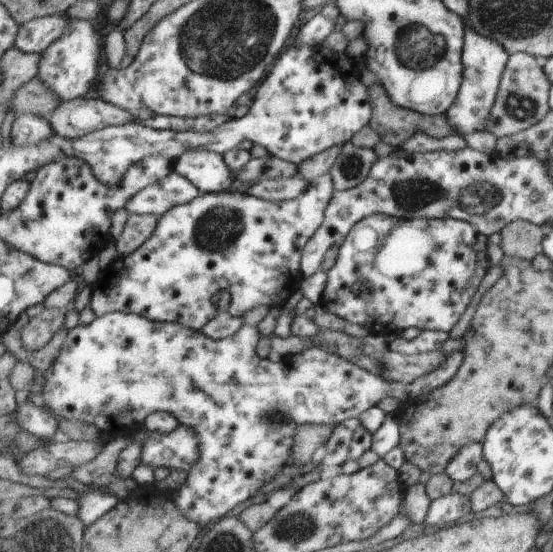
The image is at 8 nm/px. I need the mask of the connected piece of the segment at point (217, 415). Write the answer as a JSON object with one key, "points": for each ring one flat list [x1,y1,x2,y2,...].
{"points":[[123,311,107,313,86,326,77,325,69,330,58,358,44,374,45,406,66,420,93,425,107,445,118,437,137,433,154,412,174,414,180,425,198,434,200,442,200,460,187,472,186,481,174,499,182,516,205,526,216,522,217,518,221,520,236,506,252,498,260,486,280,474,282,467,290,463,295,428,299,424,340,425,348,419,359,418,385,396,393,396,404,403,410,397,434,392,451,382,465,359,463,351,452,351,439,369,404,384,372,374,318,346,301,349,300,354,296,354,297,360,275,363,256,354,258,342,260,332,256,326,244,325,233,337,213,340,201,331,180,324,152,322,146,316]]}

